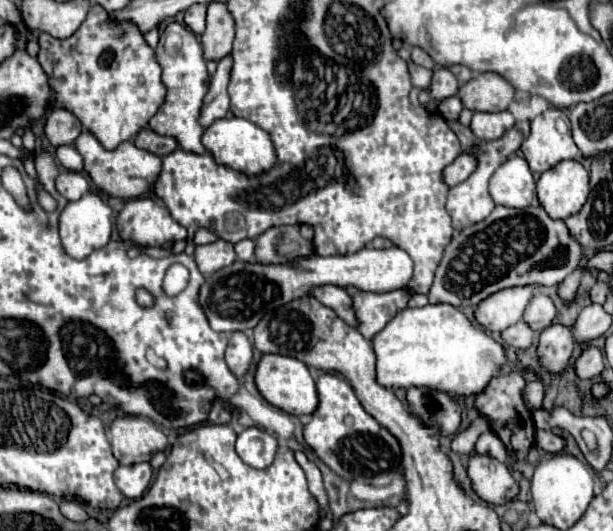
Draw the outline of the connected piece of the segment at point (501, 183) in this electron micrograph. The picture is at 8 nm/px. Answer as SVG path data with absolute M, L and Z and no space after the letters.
M510 156L490 178L490 196L508 208L526 208L534 198L534 178L522 156Z

